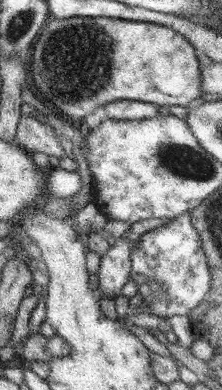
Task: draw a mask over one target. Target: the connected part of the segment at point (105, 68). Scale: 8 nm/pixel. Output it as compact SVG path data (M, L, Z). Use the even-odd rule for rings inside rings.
M51 17L48 22L41 28L41 36L39 40L34 41L32 60L29 68L31 68L31 76L35 80L33 89L39 93L39 98L45 102L51 110L59 113L72 124L78 125L84 119L97 109L109 102L119 100L135 100L138 102L153 104L159 108L162 106L183 106L190 107L201 100L204 91L201 89L201 62L197 59L198 54L196 48L189 43L180 33L175 32L171 28L147 22L136 22L131 20L120 20L117 18L92 18L92 17L74 17L64 20L58 20Z

